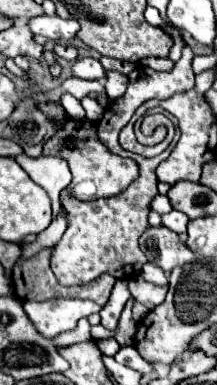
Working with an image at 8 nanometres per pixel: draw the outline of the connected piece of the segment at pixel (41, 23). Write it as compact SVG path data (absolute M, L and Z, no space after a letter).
M38 16L38 18L30 18L28 20L28 28L34 34L40 34L48 40L70 40L76 36L78 32L78 22L76 20L64 20L60 16Z

